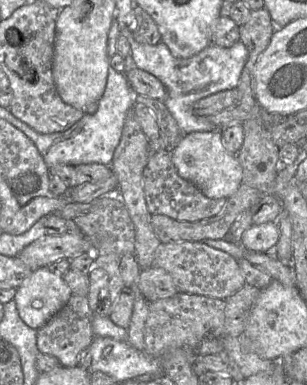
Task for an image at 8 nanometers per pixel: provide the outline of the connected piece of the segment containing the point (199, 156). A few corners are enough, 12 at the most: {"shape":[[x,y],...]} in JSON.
{"shape":[[220,130],[186,134],[170,154],[179,176],[208,198],[242,184]]}

